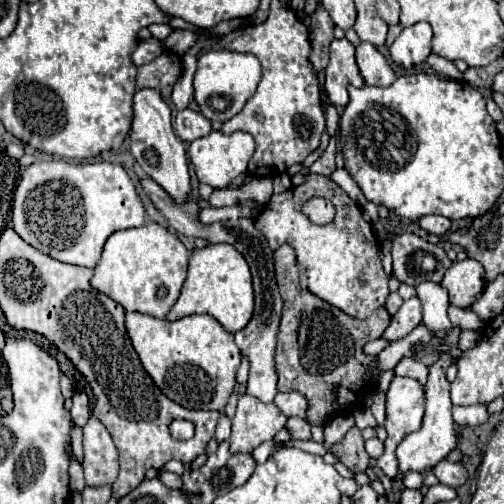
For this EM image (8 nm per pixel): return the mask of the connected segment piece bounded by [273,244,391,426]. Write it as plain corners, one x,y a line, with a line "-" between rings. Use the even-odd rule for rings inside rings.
283,244
275,250
273,262
275,280
285,302
275,350
275,370
279,376
277,390
301,392
309,402
307,422
311,426
325,426
333,414
349,412
353,404
361,404
361,398
365,398
375,388
375,378
369,376
373,372
375,356
367,356
363,346
381,338
387,324
391,322
391,316
381,306
367,320
357,320
323,302
309,290
303,290
299,286
295,250
289,244

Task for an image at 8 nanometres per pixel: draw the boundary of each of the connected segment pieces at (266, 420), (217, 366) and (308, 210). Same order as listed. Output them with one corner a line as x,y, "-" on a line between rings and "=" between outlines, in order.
249,394
241,396
233,418
229,450
253,452
265,440
273,440
273,436
285,426
285,420
287,418
275,404
263,404
=
127,312
125,326
145,372
169,400
189,410
225,408
237,384
235,372
241,364
241,352
233,342
233,334
213,316
193,314
169,322
141,312
=
311,198
307,204
303,204
303,214
313,224
329,224
335,218
335,206
323,198

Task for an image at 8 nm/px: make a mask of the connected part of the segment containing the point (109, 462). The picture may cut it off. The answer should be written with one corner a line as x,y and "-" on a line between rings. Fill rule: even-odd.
89,418
89,422
83,426
83,450
85,482
89,486
113,484
119,472
117,448
107,428
97,418

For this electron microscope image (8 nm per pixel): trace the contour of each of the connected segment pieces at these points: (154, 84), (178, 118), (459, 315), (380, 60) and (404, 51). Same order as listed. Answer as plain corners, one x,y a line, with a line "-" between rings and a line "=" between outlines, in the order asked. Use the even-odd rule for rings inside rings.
165,52
137,70
137,88
155,88
163,100
171,98
171,90
181,76
181,60
173,52
=
185,108
175,114
173,130
183,142
193,142
193,140
207,136
211,132
211,122
203,114
=
451,306
449,310
447,310
447,314
449,314
449,320
455,324
455,326
459,326
459,328
463,328
463,330
481,330
481,326
485,324
483,320
479,320
479,316
475,316
475,312
469,308
457,308
457,306
=
361,42
357,46
357,66
365,84
369,86
389,86
397,78
383,54
369,42
=
417,22
395,38
389,46
391,60
401,68
413,68
427,60
431,54
431,26
427,22

